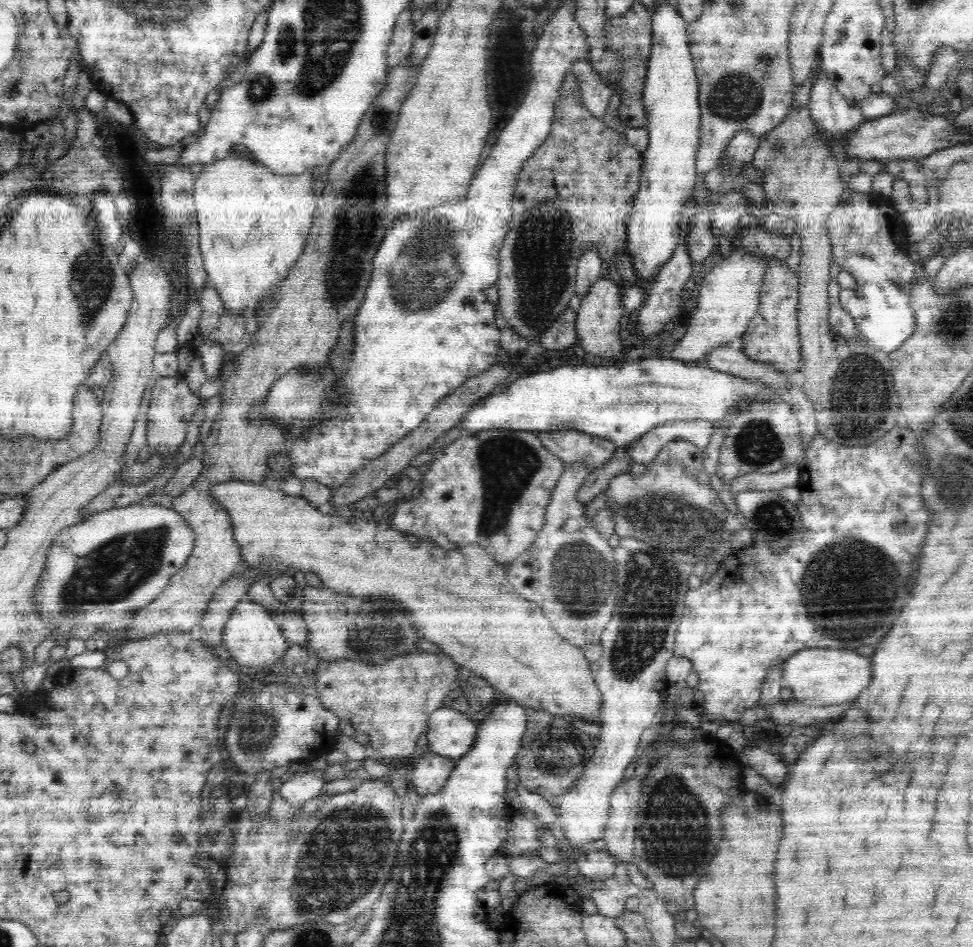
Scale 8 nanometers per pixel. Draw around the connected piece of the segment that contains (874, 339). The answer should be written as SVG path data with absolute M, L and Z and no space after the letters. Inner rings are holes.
M892 279L884 280L882 284L862 284L859 288L859 292L842 289L840 307L854 319L859 336L866 338L869 345L888 354L894 352L915 333L917 327L907 291L892 283Z

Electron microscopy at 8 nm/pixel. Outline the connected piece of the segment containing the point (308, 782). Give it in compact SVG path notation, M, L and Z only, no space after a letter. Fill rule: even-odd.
M319 772L294 774L289 780L277 784L279 795L290 804L304 804L318 796L324 789L325 782Z

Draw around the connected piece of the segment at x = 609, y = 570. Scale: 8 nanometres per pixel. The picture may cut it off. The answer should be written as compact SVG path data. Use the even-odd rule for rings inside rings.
M572 464L565 468L545 510L544 526L532 541L530 548L506 565L507 579L517 595L539 604L549 613L556 632L582 651L587 644L601 644L602 631L612 618L617 598L616 559L613 548L610 547L609 539L600 536L594 521L586 515L586 506L580 504L576 497L589 473L585 464Z

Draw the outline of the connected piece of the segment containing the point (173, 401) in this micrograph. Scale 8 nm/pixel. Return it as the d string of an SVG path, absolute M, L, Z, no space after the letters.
M180 375L156 377L156 382L150 392L151 403L147 411L147 445L154 455L174 453L184 444L188 424L192 415L202 409L202 400L191 393L188 383Z

